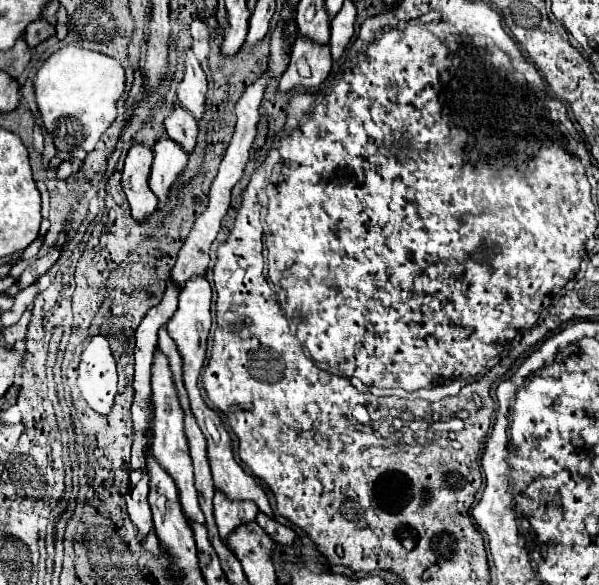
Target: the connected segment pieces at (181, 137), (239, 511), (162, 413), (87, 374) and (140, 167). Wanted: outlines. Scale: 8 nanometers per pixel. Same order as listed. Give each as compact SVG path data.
M178 101L168 109L164 127L168 129L170 139L176 139L184 147L184 151L190 153L194 149L196 133L198 133L196 119L194 115L188 115L188 111L184 111L184 107L180 107Z
M216 491L214 495L214 517L216 517L216 525L222 539L226 539L226 535L234 531L234 527L238 527L240 523L254 521L256 513L258 513L258 507L252 501L236 503L232 499L224 499L220 491Z
M156 347L156 355L152 359L152 403L154 403L154 413L156 413L152 455L158 459L158 463L176 481L184 513L188 517L204 523L204 513L202 513L200 503L198 503L198 491L194 487L194 467L192 467L192 457L190 457L190 451L188 451L188 439L184 435L184 411L178 403L176 387L172 383L172 371L168 367L168 357L162 355L162 351L158 347Z
M104 335L92 337L90 343L84 347L76 369L76 385L90 409L100 415L110 413L118 387L118 377L116 361Z
M144 143L132 145L126 155L126 163L122 171L122 187L136 221L146 219L158 207L158 199L148 187L152 159L154 159L154 151Z

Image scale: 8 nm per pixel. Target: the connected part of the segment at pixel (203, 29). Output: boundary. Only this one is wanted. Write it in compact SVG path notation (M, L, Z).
M196 19L191 23L190 33L193 39L195 40L210 38L207 24L203 20L200 20L200 19Z

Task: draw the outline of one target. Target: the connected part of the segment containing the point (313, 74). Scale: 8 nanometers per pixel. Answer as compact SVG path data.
M298 37L290 53L290 63L280 77L278 93L290 93L294 89L314 89L328 77L330 69L330 47L322 47L314 41Z

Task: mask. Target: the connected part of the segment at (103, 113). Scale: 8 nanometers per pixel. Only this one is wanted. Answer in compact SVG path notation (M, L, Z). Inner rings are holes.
M66 45L54 51L34 77L34 95L46 131L52 135L58 151L74 151L76 147L90 153L100 135L116 119L116 101L124 93L122 65L96 51Z

